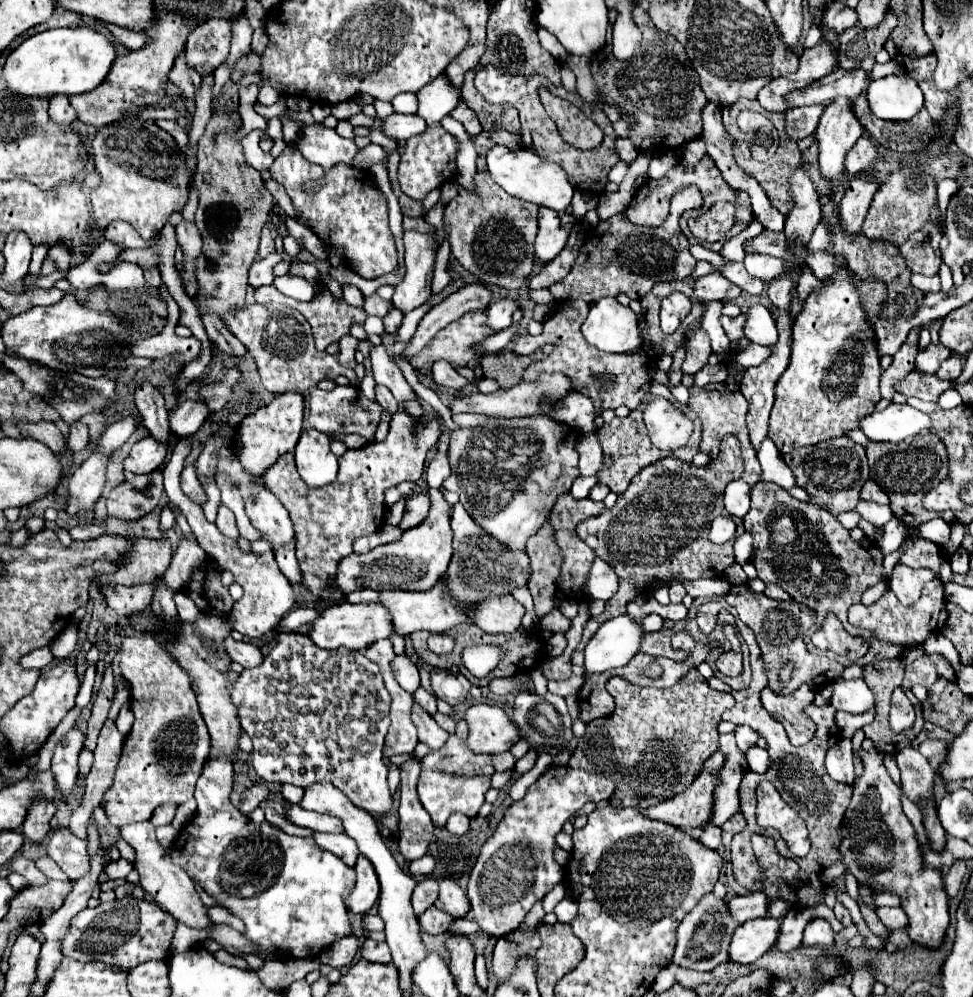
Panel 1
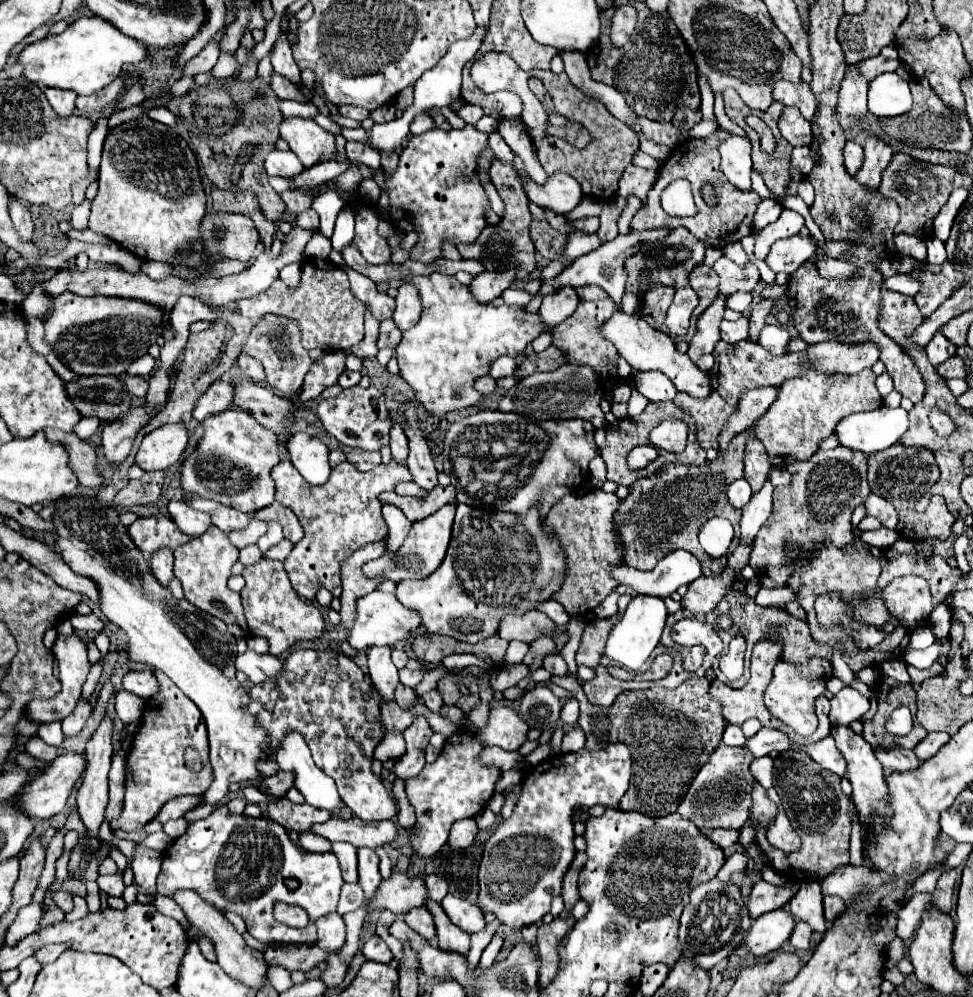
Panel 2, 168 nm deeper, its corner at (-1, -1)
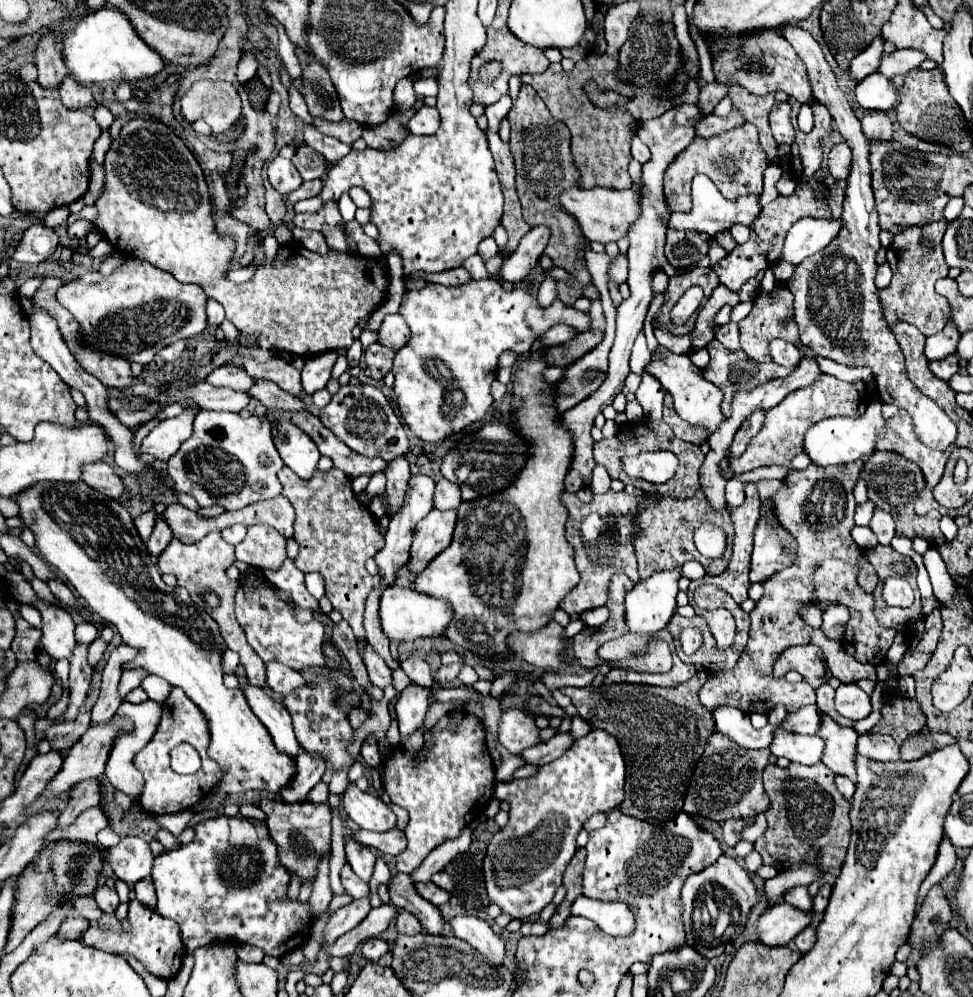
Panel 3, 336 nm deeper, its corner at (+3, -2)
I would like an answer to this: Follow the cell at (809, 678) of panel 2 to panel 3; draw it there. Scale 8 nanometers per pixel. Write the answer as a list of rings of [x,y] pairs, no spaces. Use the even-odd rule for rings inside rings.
[[[815,644],[787,648],[775,664],[775,678],[783,678],[789,670],[803,674],[805,682],[809,682],[813,688],[819,688],[831,678],[831,672],[825,664],[823,650]]]

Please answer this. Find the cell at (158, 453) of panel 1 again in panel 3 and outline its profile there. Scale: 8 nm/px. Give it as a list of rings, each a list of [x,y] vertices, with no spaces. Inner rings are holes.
[[[187,406],[183,414],[177,418],[161,420],[141,442],[141,452],[153,454],[157,460],[169,460],[179,446],[191,438],[193,434],[193,420],[199,414],[199,408]]]

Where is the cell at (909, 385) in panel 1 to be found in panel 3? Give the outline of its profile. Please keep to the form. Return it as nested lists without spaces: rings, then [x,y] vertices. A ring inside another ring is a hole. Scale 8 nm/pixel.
[[[783,26],[781,32],[805,62],[815,98],[823,106],[827,106],[829,114],[835,120],[837,130],[853,150],[853,166],[847,176],[847,190],[843,202],[843,228],[839,230],[835,240],[831,240],[831,244],[823,248],[823,260],[817,262],[819,266],[811,266],[811,272],[805,274],[801,282],[791,286],[791,292],[795,296],[793,320],[799,326],[801,342],[803,346],[817,352],[817,356],[831,358],[839,364],[869,366],[873,370],[873,378],[881,402],[895,404],[897,408],[907,410],[909,416],[913,418],[913,428],[915,428],[913,432],[925,446],[947,450],[955,442],[957,428],[933,400],[923,396],[915,388],[915,384],[911,384],[905,372],[903,352],[893,332],[883,324],[883,316],[879,312],[877,286],[873,280],[877,272],[875,254],[881,248],[879,244],[881,228],[879,228],[875,198],[871,192],[871,168],[867,162],[869,140],[863,136],[861,122],[851,110],[845,94],[839,90],[831,66],[823,58],[823,52],[815,42],[815,38],[797,26]]]

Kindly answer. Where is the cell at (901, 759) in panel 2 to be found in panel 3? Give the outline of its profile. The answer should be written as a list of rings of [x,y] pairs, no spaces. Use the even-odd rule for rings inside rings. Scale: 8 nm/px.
[[[861,734],[857,738],[857,752],[873,760],[899,760],[899,746],[891,736],[883,734]]]

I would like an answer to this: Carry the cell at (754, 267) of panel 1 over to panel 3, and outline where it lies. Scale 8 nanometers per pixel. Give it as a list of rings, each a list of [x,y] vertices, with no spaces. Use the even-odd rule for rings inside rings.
[[[799,218],[787,232],[783,260],[801,264],[807,256],[823,250],[841,230],[841,218]]]

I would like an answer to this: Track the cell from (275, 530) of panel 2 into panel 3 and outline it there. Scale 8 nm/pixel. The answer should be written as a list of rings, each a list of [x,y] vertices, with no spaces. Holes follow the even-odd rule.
[[[287,558],[285,564],[275,570],[275,572],[265,572],[265,578],[275,584],[281,590],[287,590],[287,594],[301,606],[301,608],[309,608],[313,612],[323,612],[319,602],[307,592],[305,588],[305,580],[303,580],[303,572],[299,572],[295,568],[295,564]]]

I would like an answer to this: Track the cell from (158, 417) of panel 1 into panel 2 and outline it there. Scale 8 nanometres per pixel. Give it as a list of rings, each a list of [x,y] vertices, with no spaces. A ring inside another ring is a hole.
[[[127,377],[125,385],[127,385],[129,393],[135,395],[135,397],[139,397],[139,399],[145,399],[145,395],[149,391],[149,383],[143,377]]]

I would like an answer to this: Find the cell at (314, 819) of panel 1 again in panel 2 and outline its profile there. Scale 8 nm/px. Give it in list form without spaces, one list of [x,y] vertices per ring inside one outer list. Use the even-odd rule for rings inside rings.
[[[331,817],[327,823],[313,825],[311,833],[317,833],[329,841],[349,841],[355,847],[375,849],[377,845],[385,845],[385,843],[395,841],[397,827],[393,821],[365,823],[359,817],[351,817],[347,821]]]

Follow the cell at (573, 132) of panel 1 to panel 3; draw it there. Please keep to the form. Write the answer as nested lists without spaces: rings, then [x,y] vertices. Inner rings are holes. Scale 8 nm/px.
[[[529,84],[521,86],[521,92],[513,102],[507,118],[511,122],[509,144],[517,168],[517,192],[523,208],[523,220],[529,226],[545,224],[551,230],[551,240],[545,248],[545,254],[553,260],[555,266],[561,266],[573,276],[571,284],[557,282],[557,298],[563,304],[573,306],[575,300],[583,296],[583,288],[591,284],[591,274],[585,262],[585,248],[589,242],[583,238],[577,220],[559,206],[559,194],[567,188],[575,188],[579,180],[579,170],[573,164],[573,156],[569,150],[569,128],[549,114],[547,106]]]

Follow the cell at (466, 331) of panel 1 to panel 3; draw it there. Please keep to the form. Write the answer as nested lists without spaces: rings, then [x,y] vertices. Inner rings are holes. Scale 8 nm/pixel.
[[[491,278],[479,282],[471,280],[469,284],[457,288],[429,284],[423,290],[407,290],[399,306],[399,314],[411,330],[411,340],[395,354],[393,392],[405,424],[417,438],[429,444],[443,444],[449,436],[465,432],[473,422],[485,418],[489,406],[493,404],[491,382],[497,378],[497,358],[501,352],[515,350],[517,354],[527,354],[535,338],[541,338],[555,324],[569,324],[577,332],[587,332],[591,326],[587,312],[569,308],[561,300],[555,300],[551,306],[543,308],[537,298],[521,286],[505,292],[503,286]]]

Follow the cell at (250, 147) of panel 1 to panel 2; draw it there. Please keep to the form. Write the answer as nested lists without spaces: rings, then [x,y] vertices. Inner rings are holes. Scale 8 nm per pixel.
[[[271,151],[265,157],[263,167],[267,175],[279,175],[279,177],[293,177],[305,169],[299,157],[293,155],[293,151]]]

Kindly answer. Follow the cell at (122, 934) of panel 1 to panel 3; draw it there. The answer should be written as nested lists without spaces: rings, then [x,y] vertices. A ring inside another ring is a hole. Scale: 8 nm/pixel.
[[[137,900],[129,902],[129,922],[133,926],[131,934],[121,934],[121,932],[101,932],[95,928],[89,928],[81,942],[85,946],[95,946],[99,950],[107,950],[111,954],[121,954],[121,952],[129,952],[131,956],[135,956],[145,968],[147,972],[159,976],[159,978],[171,978],[179,972],[181,964],[183,964],[183,956],[185,956],[185,946],[181,942],[179,936],[179,926],[169,920],[159,916],[155,910],[143,906]]]

